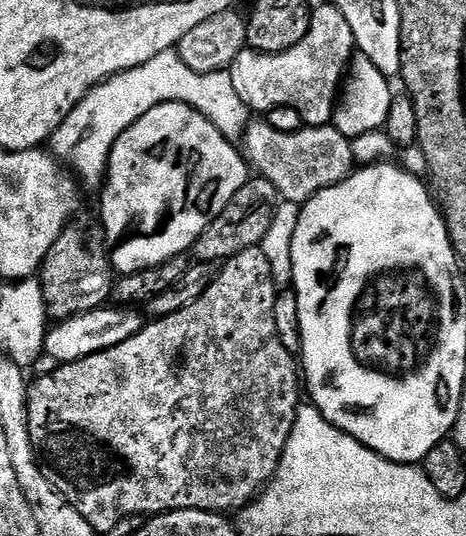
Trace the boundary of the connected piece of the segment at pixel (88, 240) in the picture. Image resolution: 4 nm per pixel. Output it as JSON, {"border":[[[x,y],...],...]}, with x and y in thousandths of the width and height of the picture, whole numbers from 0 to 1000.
{"border":[[[142,427],[109,457],[84,507],[92,562],[103,593],[114,599],[152,595],[189,580],[206,580],[236,563],[247,526],[238,476],[215,437]]]}

